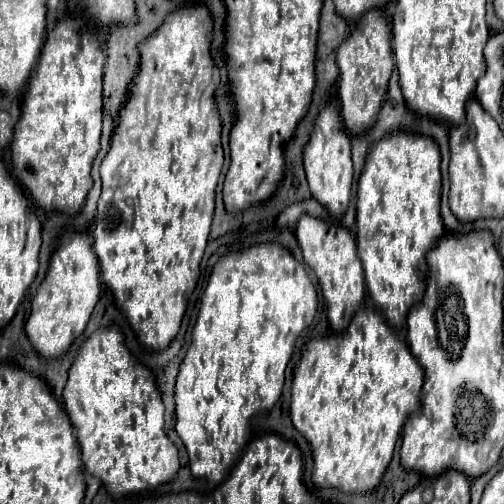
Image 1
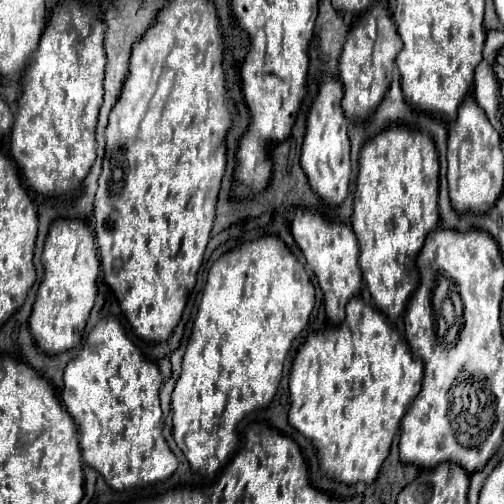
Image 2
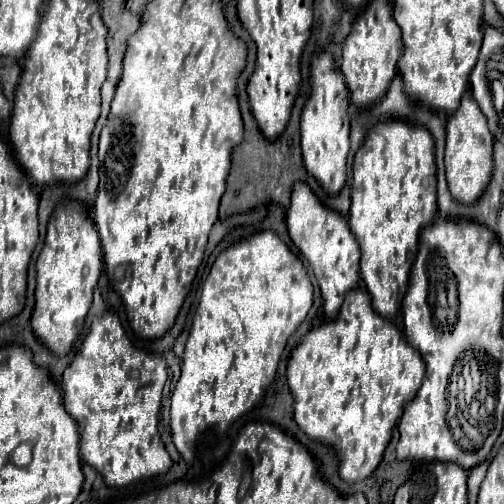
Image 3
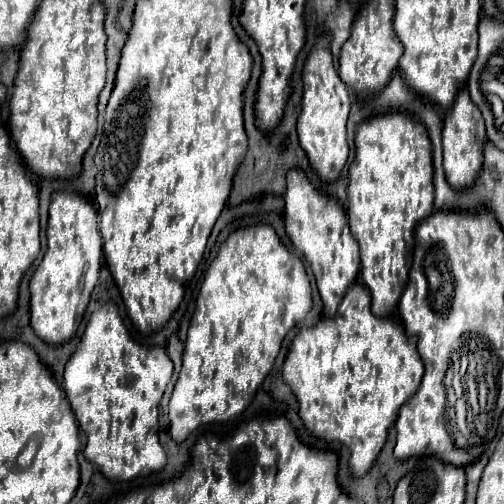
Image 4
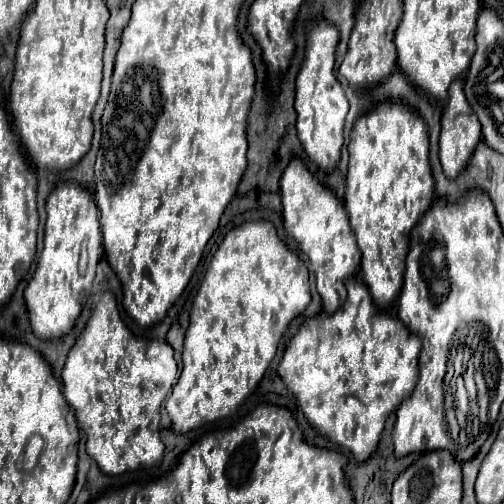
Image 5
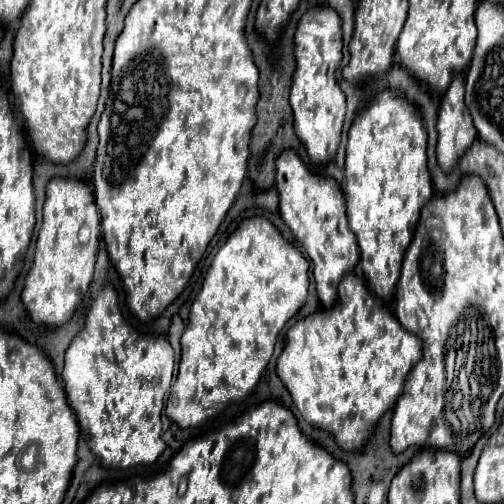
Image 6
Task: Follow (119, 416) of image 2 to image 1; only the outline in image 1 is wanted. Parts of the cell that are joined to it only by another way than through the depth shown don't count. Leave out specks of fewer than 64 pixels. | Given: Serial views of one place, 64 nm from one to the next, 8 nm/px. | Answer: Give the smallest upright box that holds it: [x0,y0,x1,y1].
[64,326,178,496]

